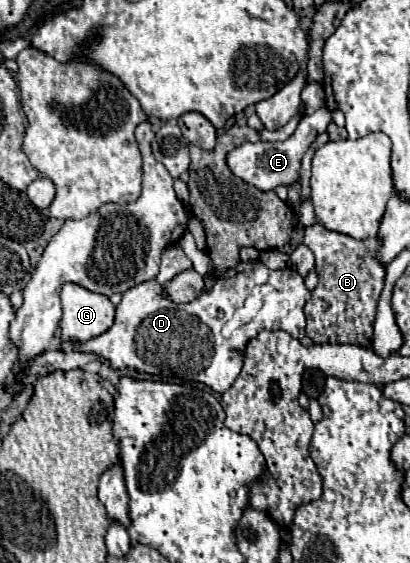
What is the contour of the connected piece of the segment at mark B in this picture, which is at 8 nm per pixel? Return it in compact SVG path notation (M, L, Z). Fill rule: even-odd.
M315 224L305 228L303 244L313 250L319 276L317 286L303 308L307 316L305 334L315 344L357 344L369 348L377 302L385 284L385 264L377 260L381 240L355 240L347 234L331 232L323 224Z

